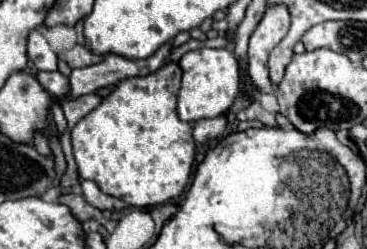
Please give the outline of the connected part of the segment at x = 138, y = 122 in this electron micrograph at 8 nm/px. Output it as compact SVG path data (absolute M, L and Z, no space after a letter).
M175 63L163 65L159 71L121 81L115 91L103 99L103 103L87 113L71 131L73 153L81 179L91 179L99 183L101 191L123 199L133 207L161 205L183 193L189 183L193 161L195 161L195 141L193 127L177 117L177 95L181 87L181 69Z

